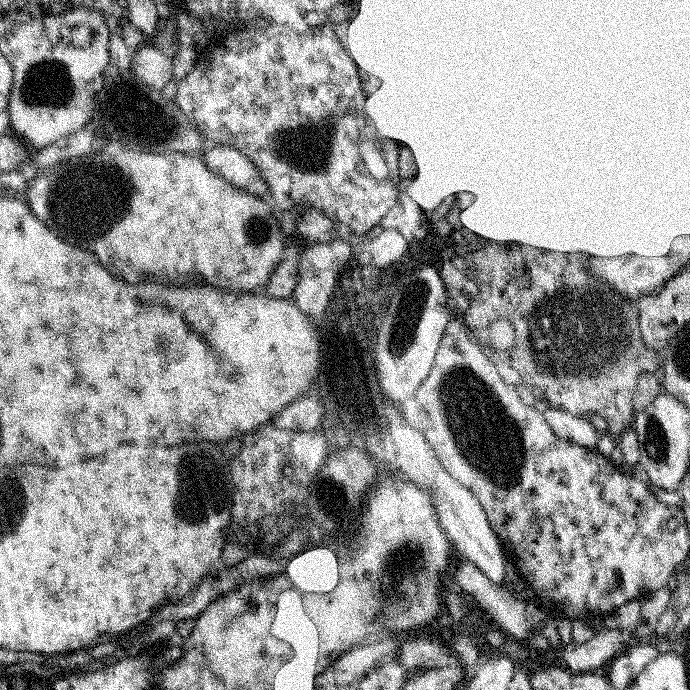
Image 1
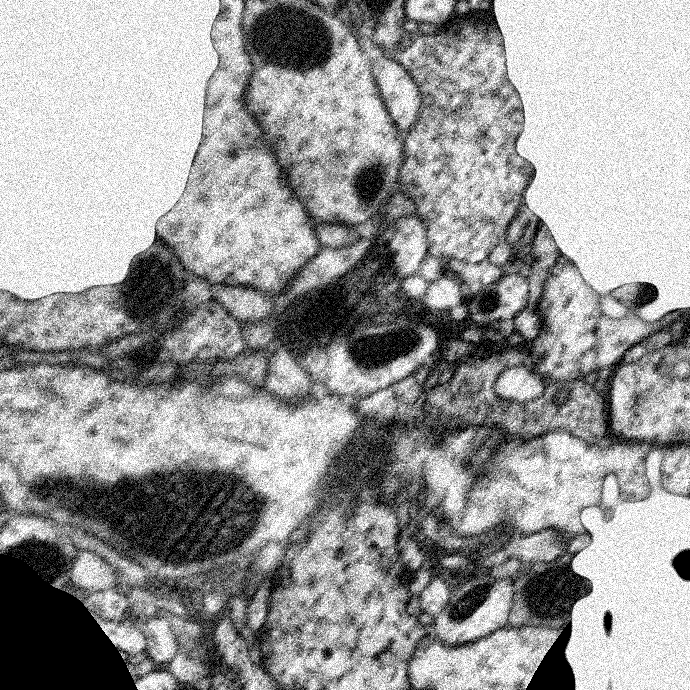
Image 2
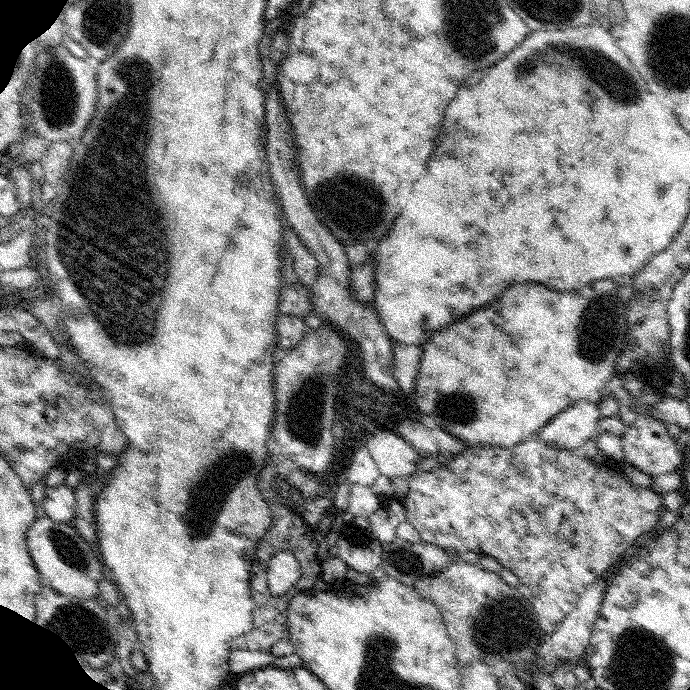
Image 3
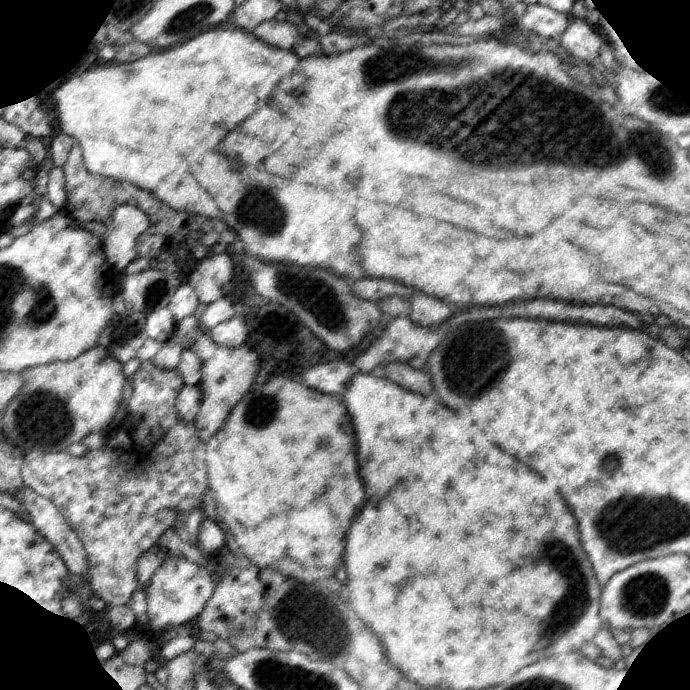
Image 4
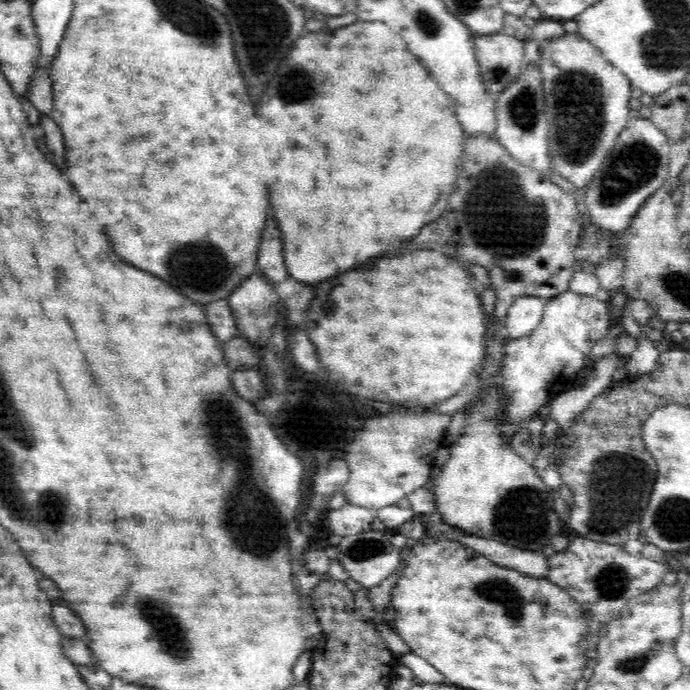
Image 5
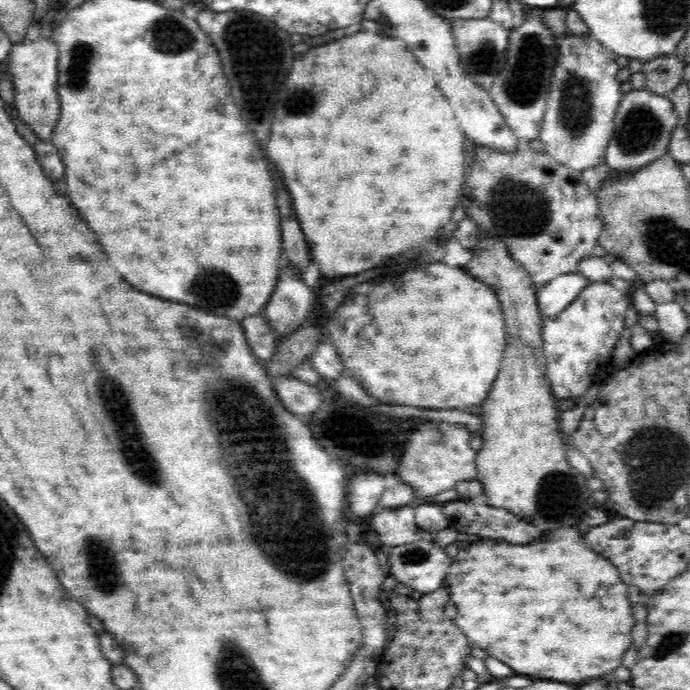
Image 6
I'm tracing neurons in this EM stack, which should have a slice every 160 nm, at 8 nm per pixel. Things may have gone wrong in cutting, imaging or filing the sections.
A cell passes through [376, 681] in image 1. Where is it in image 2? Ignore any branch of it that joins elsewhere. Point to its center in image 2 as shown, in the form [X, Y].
[90, 572]

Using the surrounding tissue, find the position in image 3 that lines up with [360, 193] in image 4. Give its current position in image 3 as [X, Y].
[209, 363]

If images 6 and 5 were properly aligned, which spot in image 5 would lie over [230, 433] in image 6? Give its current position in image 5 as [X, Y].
[195, 417]

